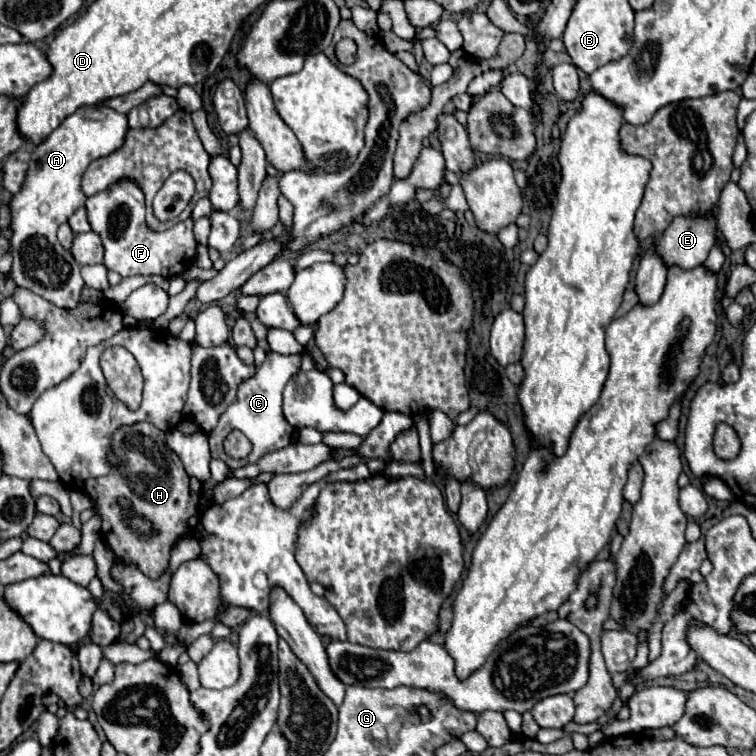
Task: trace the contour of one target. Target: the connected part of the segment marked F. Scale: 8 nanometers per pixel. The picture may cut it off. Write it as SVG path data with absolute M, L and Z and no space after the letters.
M121 178L107 190L87 198L91 228L101 236L105 246L105 266L121 276L165 276L173 278L185 272L195 258L197 242L193 238L193 218L177 222L167 232L151 232L145 224L145 194L137 182Z

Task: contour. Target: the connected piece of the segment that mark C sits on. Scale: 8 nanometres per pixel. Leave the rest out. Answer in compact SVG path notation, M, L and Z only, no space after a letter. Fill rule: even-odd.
M267 352L265 360L257 368L257 372L237 386L235 402L231 402L227 406L227 410L221 414L217 426L211 430L209 446L211 446L211 456L213 458L223 460L229 468L243 468L247 464L255 464L265 454L281 450L281 448L287 448L291 444L293 428L291 428L291 424L287 424L287 420L285 420L285 416L281 412L281 392L283 392L285 384L289 382L289 378L299 370L299 366L301 366L301 354L285 356L285 354L277 354L277 352ZM233 428L241 430L253 444L251 454L245 460L241 460L241 462L225 460L227 454L223 450L223 440Z

